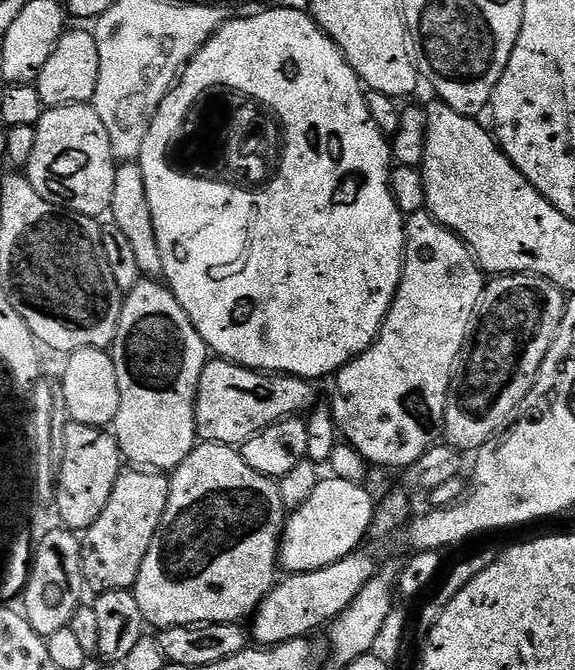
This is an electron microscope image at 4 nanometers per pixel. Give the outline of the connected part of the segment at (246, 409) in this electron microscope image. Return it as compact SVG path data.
M212 358L202 370L196 391L196 434L201 441L239 446L263 428L285 418L308 414L316 407L317 385L295 374L267 376L235 364L232 358Z

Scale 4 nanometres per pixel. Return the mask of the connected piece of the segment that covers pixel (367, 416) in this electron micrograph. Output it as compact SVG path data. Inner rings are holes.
M427 210L411 213L407 217L404 226L404 269L400 275L400 285L396 291L394 302L382 322L376 341L362 354L358 354L358 358L351 360L341 372L336 373L331 381L331 384L333 384L330 405L333 421L336 424L339 435L352 447L356 448L358 454L363 460L368 461L369 465L376 466L376 464L381 464L384 468L403 470L409 468L414 462L418 462L418 458L422 458L422 454L426 454L426 450L430 450L437 443L444 427L448 392L452 389L452 373L455 372L456 361L460 359L460 354L464 351L470 339L470 329L476 315L476 307L480 301L480 296L484 292L485 283L485 273L480 265L476 263L476 258L472 255L472 251L449 228L439 224Z

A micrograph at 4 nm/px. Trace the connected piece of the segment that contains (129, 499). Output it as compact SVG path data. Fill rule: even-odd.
M155 470L121 471L106 510L98 514L80 541L81 570L89 589L96 588L97 593L135 589L138 570L154 542L162 514L166 514L169 487L169 477Z

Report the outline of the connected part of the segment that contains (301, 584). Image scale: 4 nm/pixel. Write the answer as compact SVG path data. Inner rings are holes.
M365 550L351 552L344 560L322 570L288 574L268 592L251 617L250 636L257 645L271 646L311 637L320 627L331 625L347 610L354 598L378 571L378 563ZM285 579L285 580L284 580ZM256 639L256 640L254 640Z

